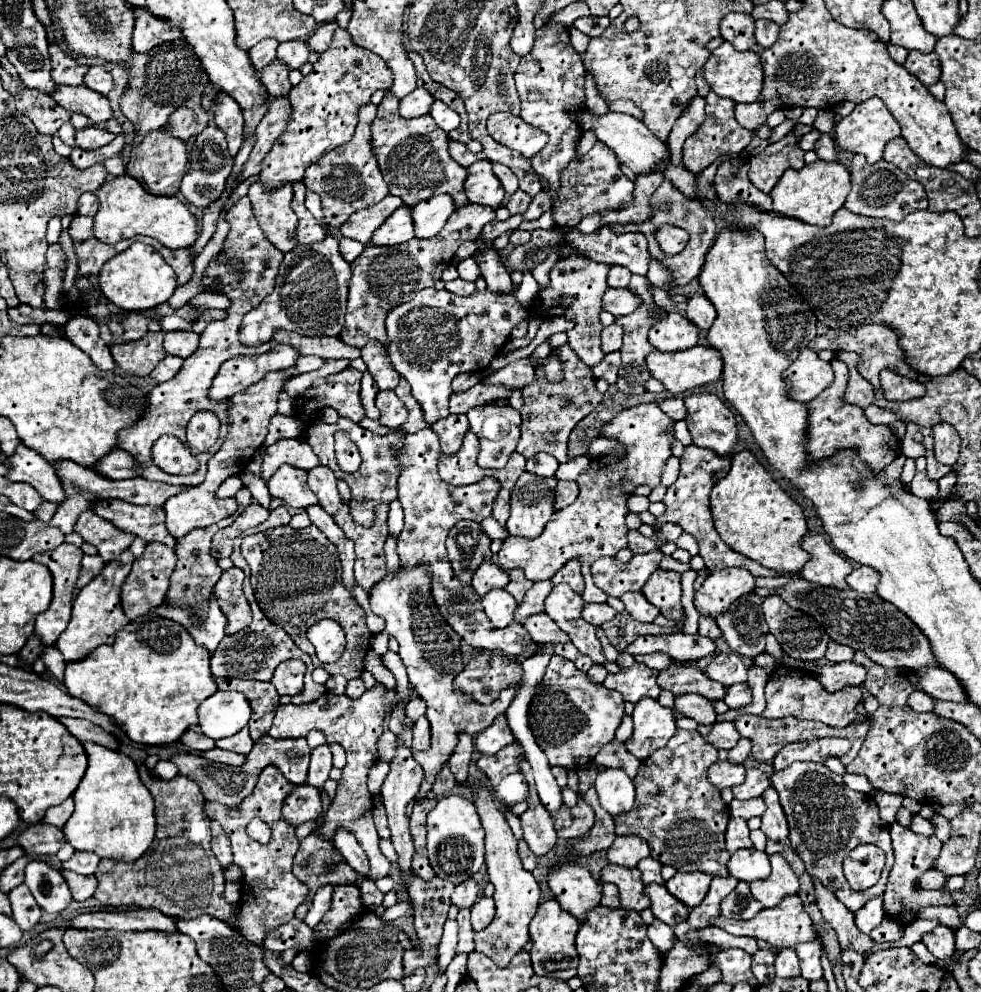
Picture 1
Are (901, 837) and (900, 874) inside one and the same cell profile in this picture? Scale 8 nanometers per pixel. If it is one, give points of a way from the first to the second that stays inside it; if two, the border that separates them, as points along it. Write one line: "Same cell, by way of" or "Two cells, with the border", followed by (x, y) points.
Same cell, by way of (905, 854)

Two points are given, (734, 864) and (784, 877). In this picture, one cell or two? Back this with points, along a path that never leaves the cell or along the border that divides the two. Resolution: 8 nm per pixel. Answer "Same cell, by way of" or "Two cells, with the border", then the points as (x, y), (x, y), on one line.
Two cells, with the border (750, 884), (753, 881), (759, 879), (766, 879), (767, 877), (769, 877), (771, 872), (771, 866), (769, 861), (770, 857)

